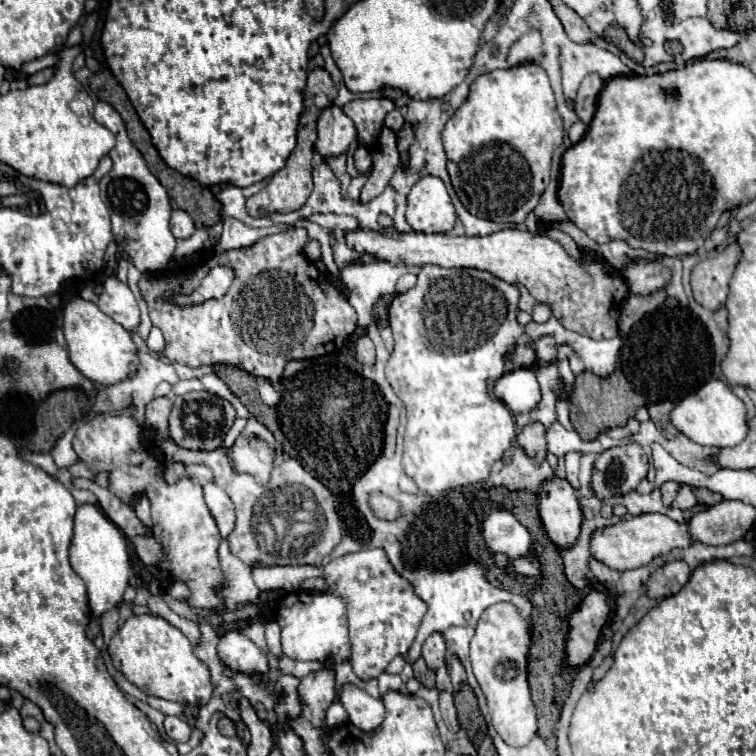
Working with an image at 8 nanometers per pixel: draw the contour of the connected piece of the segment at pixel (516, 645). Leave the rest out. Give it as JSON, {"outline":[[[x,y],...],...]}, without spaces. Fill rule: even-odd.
{"outline":[[[498,602],[484,610],[476,634],[470,642],[470,662],[474,676],[486,696],[492,724],[510,746],[526,746],[538,734],[536,706],[528,686],[528,652],[532,644],[532,622],[520,616],[510,602]]]}

